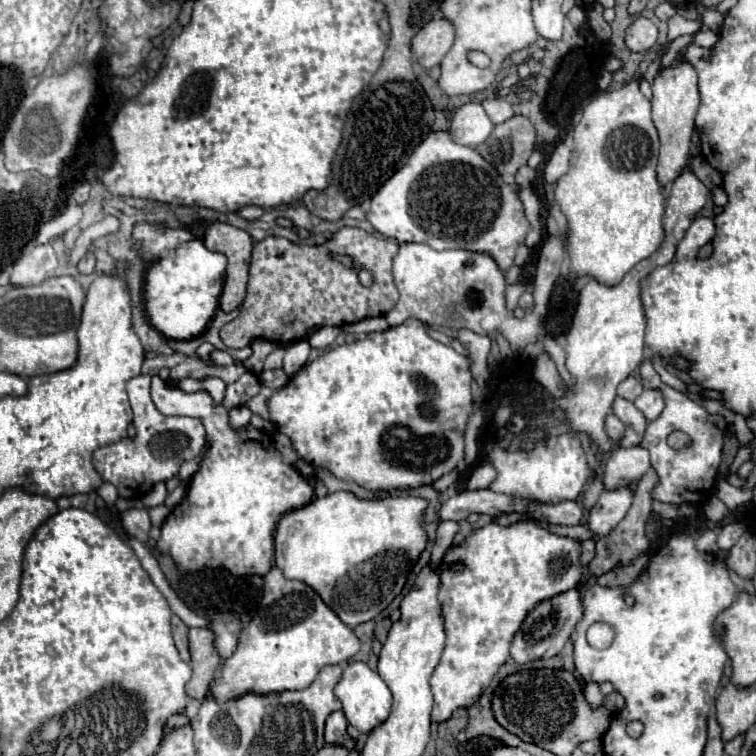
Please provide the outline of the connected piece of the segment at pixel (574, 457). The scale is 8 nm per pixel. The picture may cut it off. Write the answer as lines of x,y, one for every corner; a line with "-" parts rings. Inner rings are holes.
572,432
560,434
560,436
550,436
548,440
538,442
536,448
530,452
524,452
524,450
506,452
494,444
486,446
484,452
486,452
486,458
494,464
496,472
498,472
490,490
510,494
510,496
534,498
534,500
552,502
552,504
564,502
564,500
576,500
582,494
582,490
588,482
588,474
590,474
590,466
588,466
584,448

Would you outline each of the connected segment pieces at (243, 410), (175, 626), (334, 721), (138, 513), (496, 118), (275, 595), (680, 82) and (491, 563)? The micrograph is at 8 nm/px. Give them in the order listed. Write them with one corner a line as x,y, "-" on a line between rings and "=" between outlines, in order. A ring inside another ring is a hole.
246,406
232,408
232,410
228,412
230,428
234,428
234,430
240,430
240,428
244,428
244,426
250,422
250,416
252,416
252,412
250,412
=
178,616
172,618
172,632
174,632
174,642
176,642
176,648
180,652
180,658
184,662
190,662
190,652
188,652
188,626
=
332,712
326,720
326,744
336,744
336,746
350,746
352,740
346,732
348,728
348,720
344,716
344,712
=
132,508
132,510
124,512
122,514
122,526
132,538
140,540
142,544
148,542
148,532
150,532
152,524
150,524
150,518
148,518
148,514
144,510
=
490,98
490,100
484,100
482,104
484,104
484,110
488,112
488,116
494,124
502,124
514,116
512,104
504,98
=
272,566
268,574
264,574
264,596
256,616
250,624
240,632
236,652
224,660
218,676
214,678
206,698
216,702
228,702
240,698
244,694
272,694
272,692
286,692
286,690
304,690
308,688
318,672
328,664
344,664
360,650
360,642
352,628
348,628
324,602
322,598
308,588
304,582
286,580
282,572
=
680,62
674,68
662,70
652,84
652,120
660,136
660,158
658,158
658,182
666,188
684,168
690,166
690,138
694,134
694,116
700,102
698,94
698,76
690,64
=
518,522
506,528
500,524
488,524
476,530
462,544
452,546
446,552
446,562
464,562
466,568
462,572
442,572
442,586
438,598
446,620
446,646
430,680
430,688
434,694
432,722
444,722
452,716
454,710
468,708
480,700
482,692
488,688
498,668
506,662
512,636
518,632
528,612
538,602
580,584
584,576
584,566
578,560
580,552
580,544
576,540
556,536
534,522

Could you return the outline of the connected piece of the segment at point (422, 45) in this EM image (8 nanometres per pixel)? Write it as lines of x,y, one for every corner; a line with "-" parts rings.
436,18
424,24
412,38
412,54
416,62
430,70
442,62
454,42
454,26
446,18

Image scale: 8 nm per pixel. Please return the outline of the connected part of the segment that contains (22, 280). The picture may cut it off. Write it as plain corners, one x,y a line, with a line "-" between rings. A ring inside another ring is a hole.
52,244
36,246
12,266
10,282
16,286
34,286
50,278
58,270
58,266
60,266
60,260
54,254

